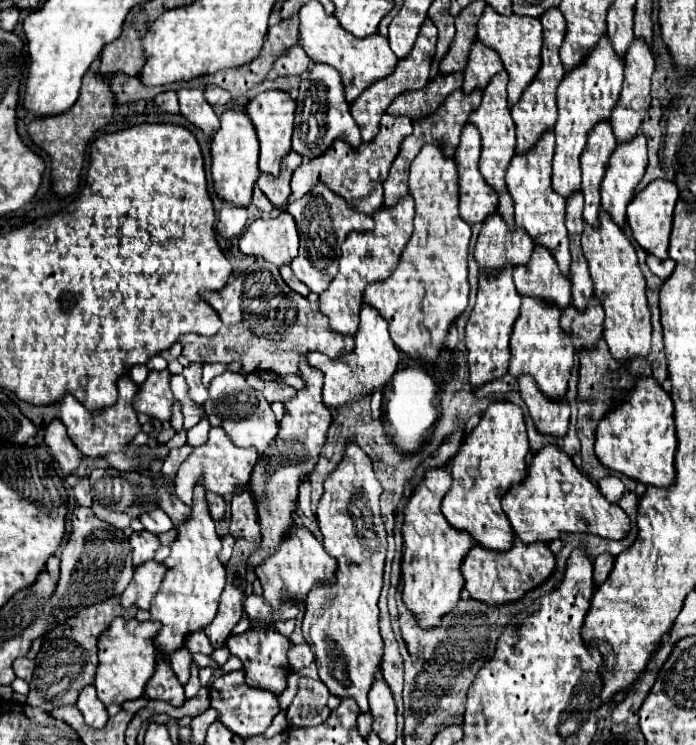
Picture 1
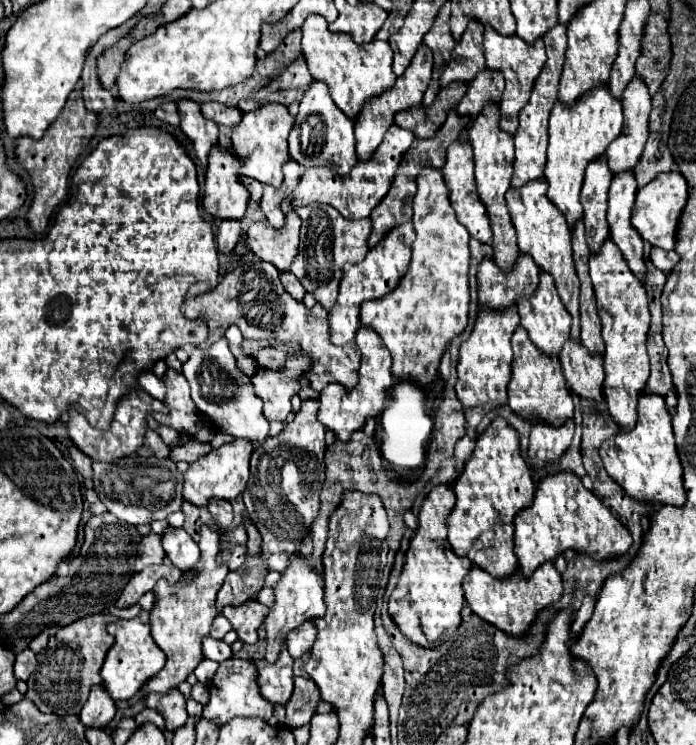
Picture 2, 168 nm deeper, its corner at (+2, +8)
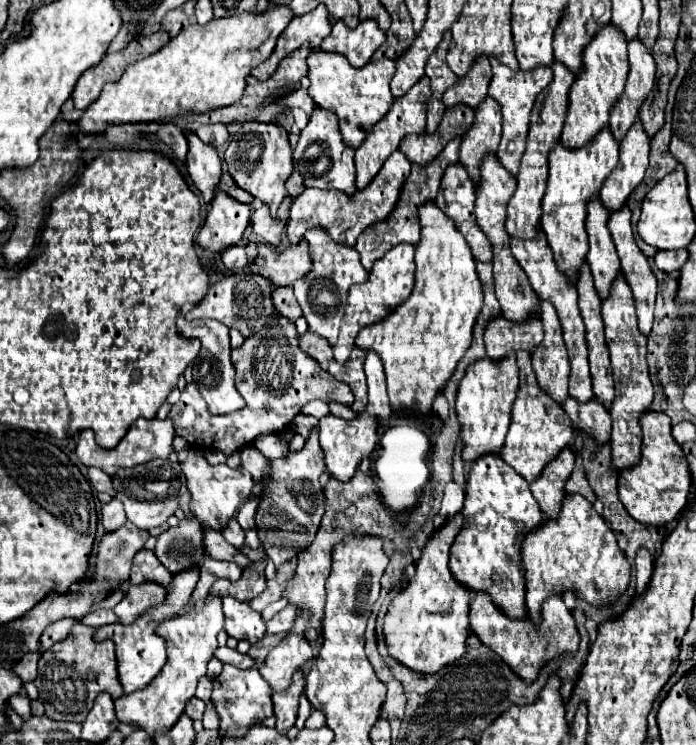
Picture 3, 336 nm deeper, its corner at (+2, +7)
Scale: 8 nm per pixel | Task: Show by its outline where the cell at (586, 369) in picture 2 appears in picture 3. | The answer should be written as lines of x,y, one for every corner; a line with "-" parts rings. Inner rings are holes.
571,395
563,401
565,413
571,417
573,427
595,437
597,443
607,443
611,437
611,415
605,405
591,397
589,401
577,401

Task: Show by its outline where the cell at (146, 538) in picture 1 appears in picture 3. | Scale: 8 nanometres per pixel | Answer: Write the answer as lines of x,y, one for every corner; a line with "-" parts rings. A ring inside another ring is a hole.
141,549
133,557
133,569
131,569
131,583
143,583
145,579
155,579
161,585
167,585
171,581
171,573
161,565
157,555
149,549

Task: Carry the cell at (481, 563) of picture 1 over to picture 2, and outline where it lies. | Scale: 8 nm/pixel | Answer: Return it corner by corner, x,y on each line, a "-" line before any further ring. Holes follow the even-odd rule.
551,562
539,566
531,578
525,578
521,572
511,574
509,578
493,578
487,572
477,570
473,566
465,576
463,590
465,590
465,602
469,604
471,612
479,614
483,622
499,626
499,630
505,630
505,634
509,636
523,636
535,622
537,614
543,608
553,606
561,598
563,582

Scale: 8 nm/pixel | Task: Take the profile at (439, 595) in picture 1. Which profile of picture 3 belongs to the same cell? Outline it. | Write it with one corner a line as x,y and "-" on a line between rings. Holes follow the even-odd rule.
455,513
429,537
429,543
423,547
421,559
415,565
415,575
389,603
385,615
387,651
413,671
435,673
443,665
465,655
465,639
469,631
467,615
473,593
449,571
449,547
461,527
463,515

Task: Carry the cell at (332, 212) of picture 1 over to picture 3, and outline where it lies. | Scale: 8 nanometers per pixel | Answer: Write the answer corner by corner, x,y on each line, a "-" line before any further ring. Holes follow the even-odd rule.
323,227
307,229
305,239
309,243
309,255
311,255
313,267
305,277
301,277
293,283
295,297
297,297
299,305
303,307
303,315
309,323
309,329
325,335
325,339
329,339
329,343
333,345
333,339
337,337
341,317
345,311
345,295
353,283
363,283
369,273
361,265
355,247
349,247
343,243
333,243
331,235

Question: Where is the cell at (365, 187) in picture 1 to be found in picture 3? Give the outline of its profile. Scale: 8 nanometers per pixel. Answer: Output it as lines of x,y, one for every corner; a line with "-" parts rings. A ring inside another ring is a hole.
395,149
393,155
389,155
389,159
383,163
381,171
373,177
373,181
365,189
355,191
353,195
347,195
347,193
337,191
337,189
305,187
305,191
301,195
297,195
293,199
293,205
291,205
291,215
289,215
289,223
287,223
289,241
299,243
303,233
309,227
321,225
331,233
331,237
337,243
355,245
357,235
361,235
361,231
365,227
369,227
381,219
387,219
389,211
393,211
393,207
397,203
397,195
401,191
401,183
407,179
409,169
411,169
411,163
405,157
405,153
401,149

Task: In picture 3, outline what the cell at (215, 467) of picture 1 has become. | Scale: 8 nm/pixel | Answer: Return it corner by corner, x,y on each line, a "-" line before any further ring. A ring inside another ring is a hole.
191,455
189,459
181,465
183,473
187,477
187,487
191,491
191,511
193,515
201,521
207,523
209,527
219,531
219,521
231,519
237,509
247,501
253,489
253,477
251,473
245,473
243,467
231,469
227,465
209,465
201,455

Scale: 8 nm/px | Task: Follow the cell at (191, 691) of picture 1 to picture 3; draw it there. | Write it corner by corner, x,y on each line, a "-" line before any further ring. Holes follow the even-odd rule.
207,703
207,707
205,707
203,727
205,727
205,729
217,729
217,727
219,727
219,717
217,717
217,711
215,711
213,703

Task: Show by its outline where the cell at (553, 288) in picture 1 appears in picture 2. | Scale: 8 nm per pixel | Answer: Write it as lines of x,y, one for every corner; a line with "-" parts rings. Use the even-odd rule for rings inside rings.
541,272
539,288
533,292
533,296
521,298
519,304
517,304
517,310
519,310
519,316
521,316
521,326
525,326
529,338
533,338
533,344
545,354
557,354
559,356
561,346
569,338
571,318
569,318
569,312
565,310
563,302
559,300
559,294
553,286
553,278
547,272

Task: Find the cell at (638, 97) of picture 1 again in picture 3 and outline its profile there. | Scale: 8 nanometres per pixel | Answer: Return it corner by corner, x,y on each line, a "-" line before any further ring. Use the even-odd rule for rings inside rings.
637,117
629,133
621,141
617,167
601,187
601,201
609,211
625,205
633,187
643,181
645,169
649,165
649,143
651,137
647,135
643,121

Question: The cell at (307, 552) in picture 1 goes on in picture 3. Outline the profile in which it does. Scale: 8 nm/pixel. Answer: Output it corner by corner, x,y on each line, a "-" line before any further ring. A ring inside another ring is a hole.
297,607
293,627
283,641
269,651
263,665
259,667
263,679
273,687
273,691
283,691
291,683
291,675
307,659
313,657
311,645
305,639
303,631
311,625
311,611

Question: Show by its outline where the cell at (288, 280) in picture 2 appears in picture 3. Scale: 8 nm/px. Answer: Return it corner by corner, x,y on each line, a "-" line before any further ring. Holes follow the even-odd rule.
277,287
273,291
273,305
277,309
277,313
281,313
283,317
287,317
289,321
295,321
297,317
301,317
301,305
293,295
293,287

